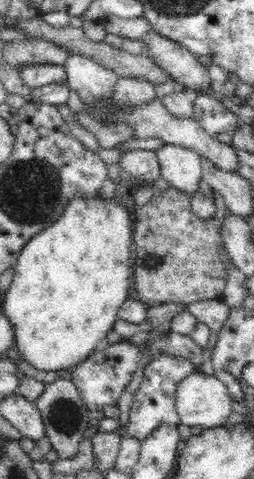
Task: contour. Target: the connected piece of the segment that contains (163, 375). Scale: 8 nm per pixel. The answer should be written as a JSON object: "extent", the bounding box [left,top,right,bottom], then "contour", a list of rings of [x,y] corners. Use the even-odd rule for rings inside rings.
{"extent":[127,356,195,441],"contour":[[[164,356],[148,363],[143,372],[144,381],[131,405],[129,421],[127,422],[128,435],[143,441],[162,424],[179,425],[181,422],[175,408],[176,394],[180,384],[195,371],[192,363],[170,356]]]}

